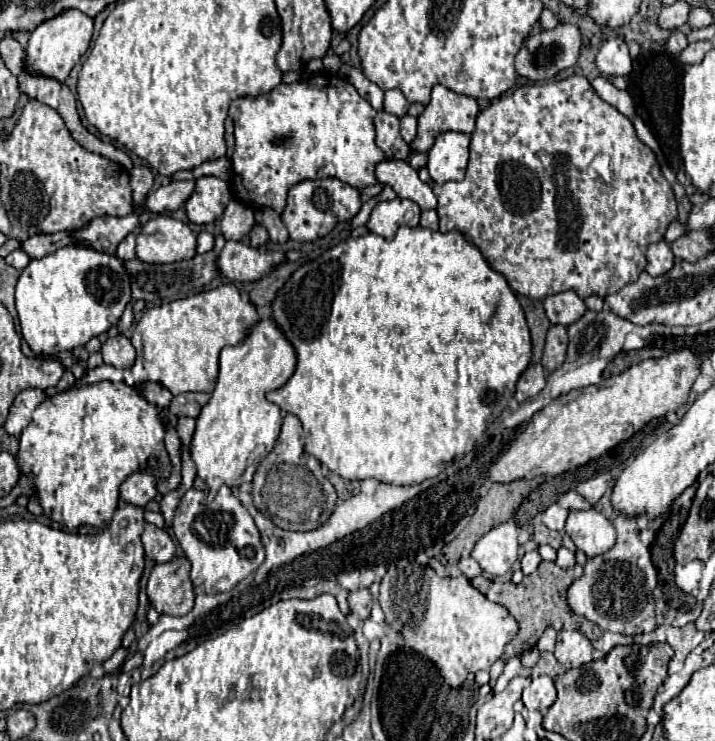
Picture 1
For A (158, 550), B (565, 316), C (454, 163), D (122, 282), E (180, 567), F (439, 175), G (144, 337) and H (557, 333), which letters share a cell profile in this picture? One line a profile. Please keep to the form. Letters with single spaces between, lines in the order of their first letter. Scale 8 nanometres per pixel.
A
B
C F
D
E
G
H

